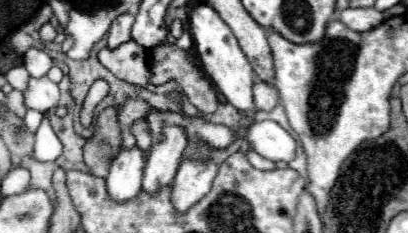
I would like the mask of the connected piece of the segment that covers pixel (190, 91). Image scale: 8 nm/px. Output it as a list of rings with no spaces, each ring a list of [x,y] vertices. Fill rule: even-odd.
[[[163,42],[149,52],[151,84],[175,80],[189,102],[203,114],[213,114],[219,106],[217,92],[195,62],[195,56],[177,44]]]

